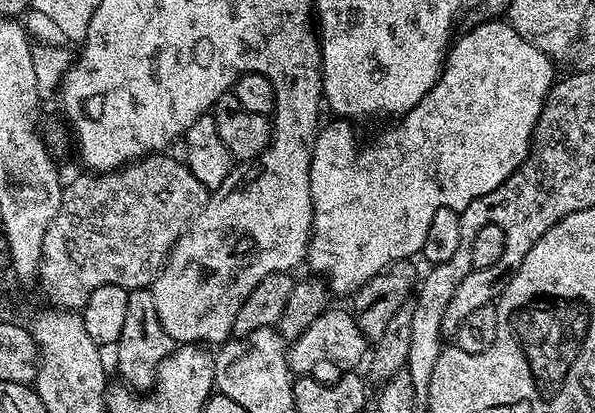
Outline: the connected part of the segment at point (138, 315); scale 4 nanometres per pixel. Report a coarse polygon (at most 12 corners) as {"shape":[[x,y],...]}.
{"shape":[[135,288],[119,334],[117,372],[145,394],[175,342],[157,297]]}

